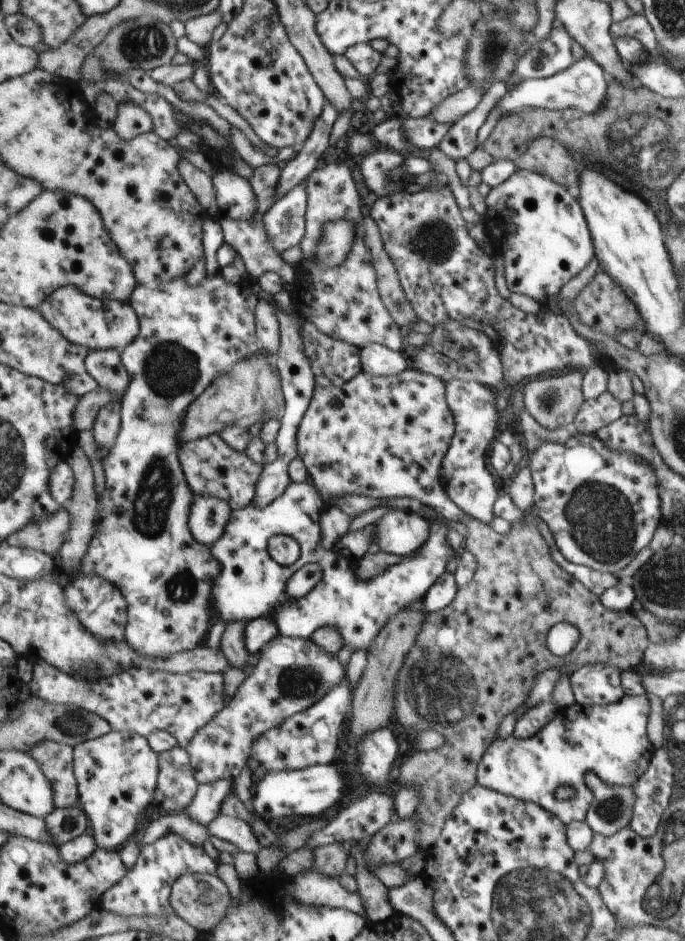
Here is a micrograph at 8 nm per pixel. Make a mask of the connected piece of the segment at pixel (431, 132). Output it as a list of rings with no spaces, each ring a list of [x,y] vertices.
[[[408,116],[407,119],[402,119],[404,137],[417,149],[437,147],[450,126],[436,123],[430,116],[418,119]]]

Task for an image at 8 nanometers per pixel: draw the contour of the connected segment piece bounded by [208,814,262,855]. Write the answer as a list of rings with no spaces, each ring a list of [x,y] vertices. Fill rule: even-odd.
[[[219,815],[208,826],[209,834],[237,845],[241,851],[257,855],[262,849],[253,827],[244,819]]]

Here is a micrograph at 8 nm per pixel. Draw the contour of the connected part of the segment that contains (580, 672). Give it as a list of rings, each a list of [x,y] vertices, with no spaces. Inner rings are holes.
[[[607,663],[586,664],[569,676],[575,706],[611,705],[623,697],[617,667]]]

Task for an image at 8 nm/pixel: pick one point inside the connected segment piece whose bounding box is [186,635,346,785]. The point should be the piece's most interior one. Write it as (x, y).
(293, 673)

